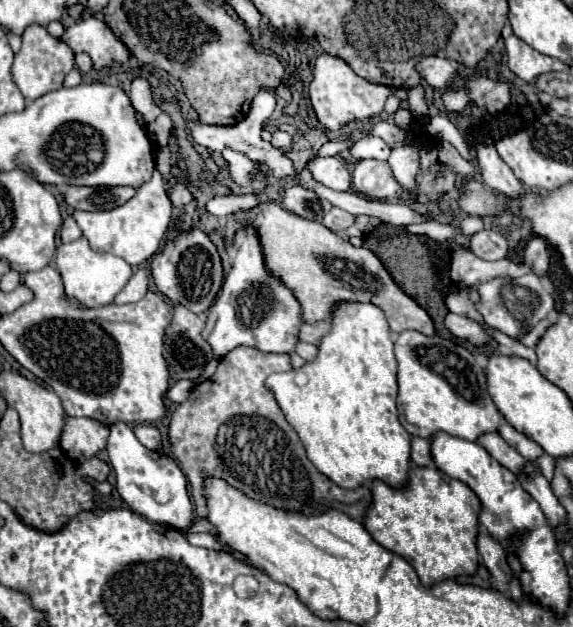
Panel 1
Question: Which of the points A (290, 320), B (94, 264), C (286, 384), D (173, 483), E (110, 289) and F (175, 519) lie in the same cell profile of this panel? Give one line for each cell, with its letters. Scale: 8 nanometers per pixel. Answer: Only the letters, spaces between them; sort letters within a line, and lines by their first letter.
A
B E
C
D F

